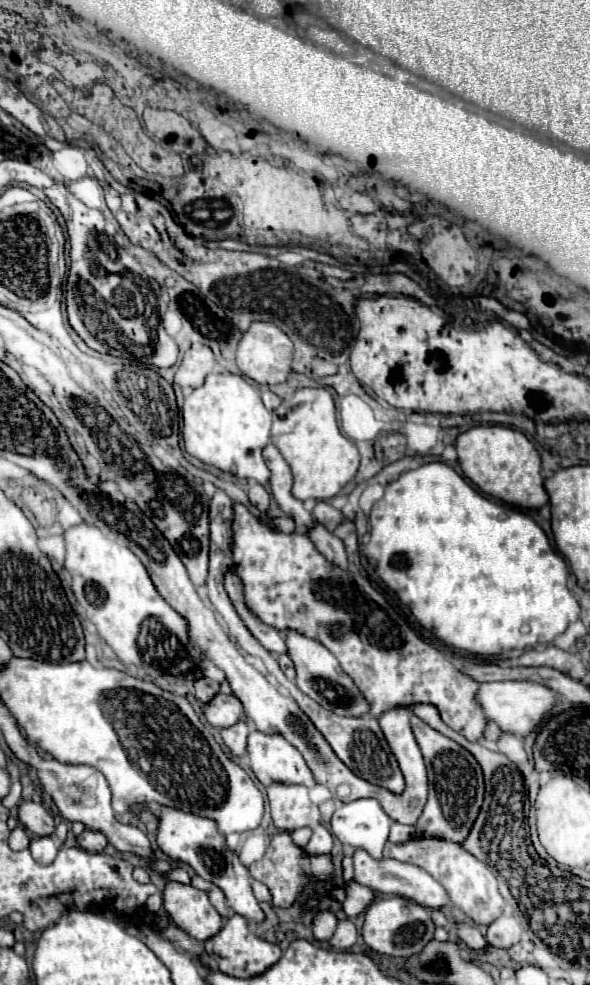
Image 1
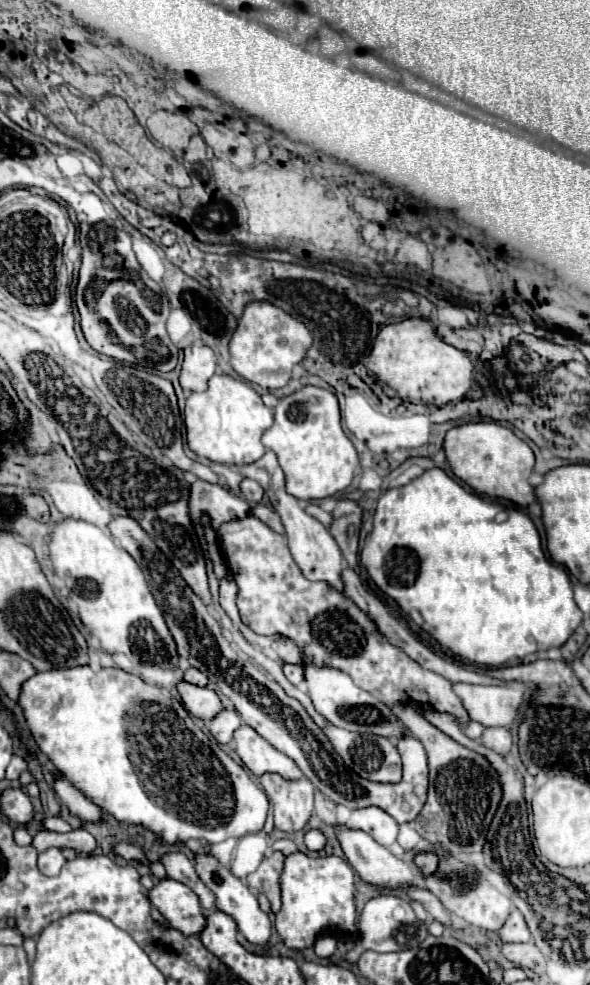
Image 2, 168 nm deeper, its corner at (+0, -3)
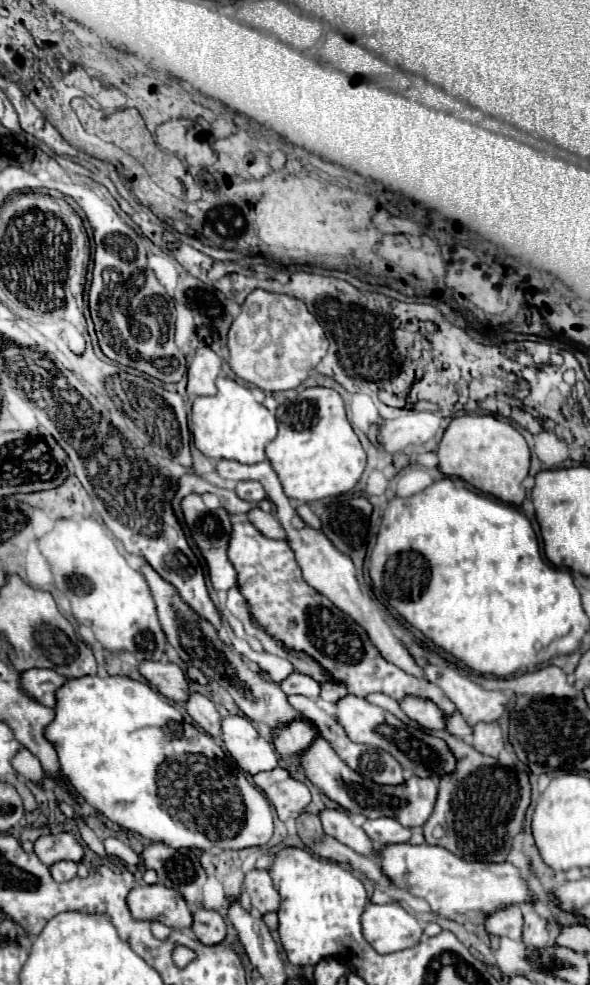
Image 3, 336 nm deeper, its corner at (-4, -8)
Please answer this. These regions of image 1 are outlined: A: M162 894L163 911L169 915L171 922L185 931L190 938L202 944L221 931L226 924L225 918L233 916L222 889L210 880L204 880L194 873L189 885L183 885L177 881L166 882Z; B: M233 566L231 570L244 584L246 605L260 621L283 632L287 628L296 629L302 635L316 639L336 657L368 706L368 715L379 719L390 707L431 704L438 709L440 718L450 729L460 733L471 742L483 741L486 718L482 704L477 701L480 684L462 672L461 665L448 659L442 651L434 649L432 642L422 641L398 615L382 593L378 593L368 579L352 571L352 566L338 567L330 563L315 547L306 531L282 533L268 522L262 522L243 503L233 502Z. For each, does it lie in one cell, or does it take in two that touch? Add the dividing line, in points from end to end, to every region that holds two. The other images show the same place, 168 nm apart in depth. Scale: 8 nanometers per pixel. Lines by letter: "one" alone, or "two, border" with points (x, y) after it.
A: two, border (191, 884), (206, 893), (209, 902), (224, 918)
B: one

